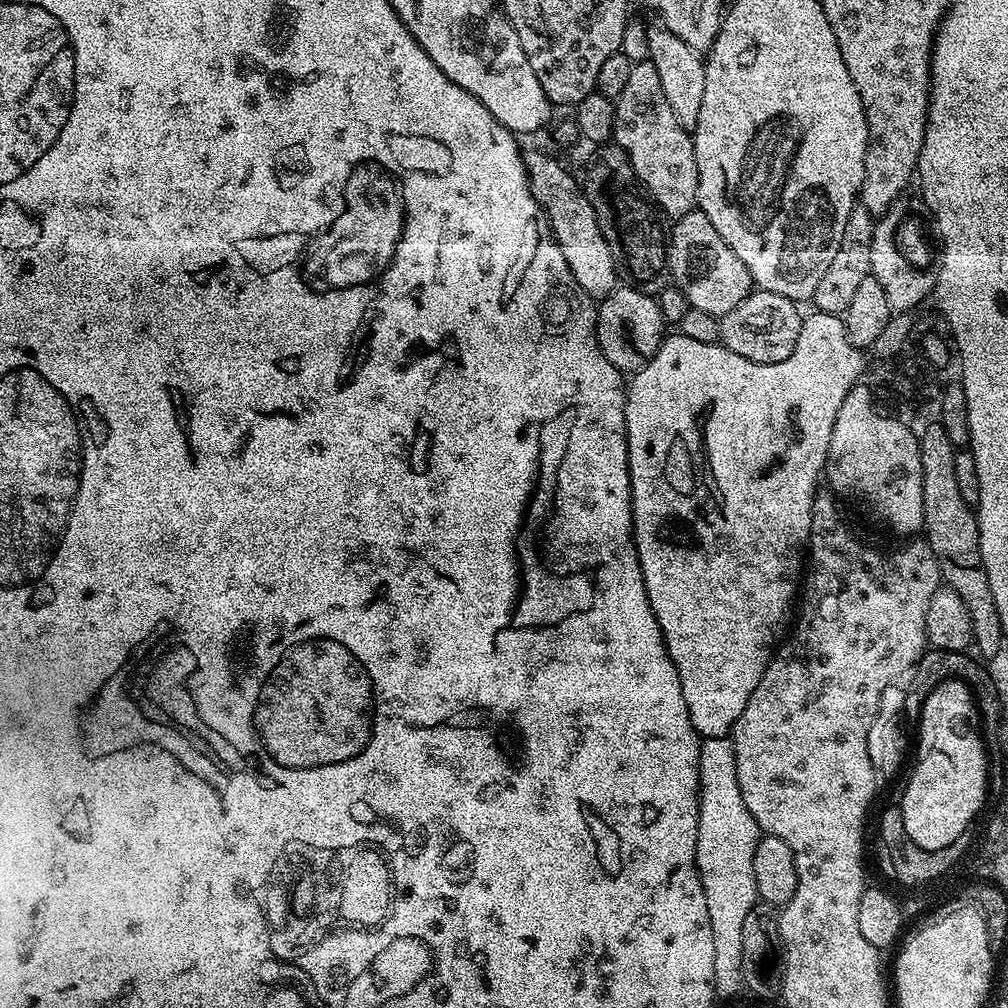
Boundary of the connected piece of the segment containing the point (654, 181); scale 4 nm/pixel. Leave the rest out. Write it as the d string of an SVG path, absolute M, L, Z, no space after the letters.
M648 58L633 63L630 75L626 77L626 86L622 86L615 101L614 140L628 156L636 177L644 185L644 191L652 197L657 209L665 217L675 218L693 211L697 207L698 162L692 137L674 118L674 113L666 102L658 70Z

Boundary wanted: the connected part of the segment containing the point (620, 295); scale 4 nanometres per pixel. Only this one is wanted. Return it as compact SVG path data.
M631 286L621 287L603 305L600 313L600 337L602 346L614 362L614 366L625 374L635 374L652 359L666 336L666 325L655 295L641 292Z

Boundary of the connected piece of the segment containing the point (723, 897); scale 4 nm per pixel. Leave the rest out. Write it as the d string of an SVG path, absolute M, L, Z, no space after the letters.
M728 736L718 738L704 738L700 742L698 754L698 774L700 775L700 817L698 818L698 842L696 843L696 868L700 871L702 890L706 894L706 910L710 910L710 930L714 930L714 986L720 984L721 994L736 993L737 986L742 986L743 956L742 956L742 926L746 922L746 914L758 903L756 883L754 882L754 850L758 846L762 835L758 822L746 810L746 802L742 802L742 790L738 790L738 766L736 765L736 751Z

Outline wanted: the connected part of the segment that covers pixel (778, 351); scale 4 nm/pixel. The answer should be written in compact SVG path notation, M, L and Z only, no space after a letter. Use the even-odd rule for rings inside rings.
M753 290L734 310L719 317L719 343L734 354L742 354L742 358L750 358L750 362L782 362L782 358L790 358L800 337L802 312L796 308L799 308L797 301L782 294Z

